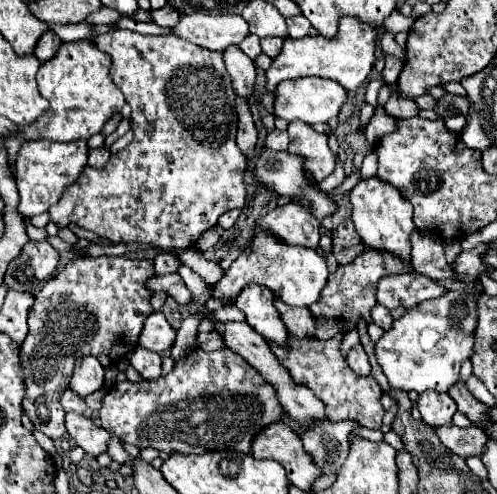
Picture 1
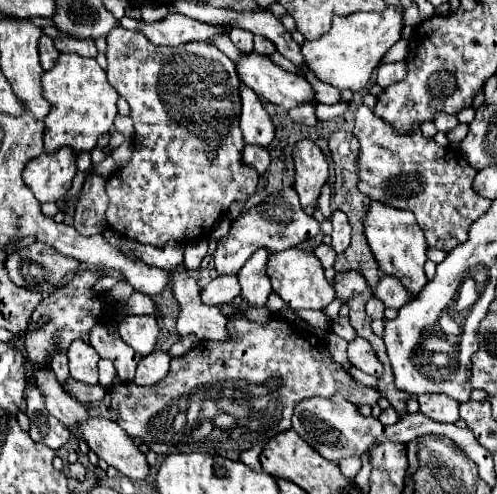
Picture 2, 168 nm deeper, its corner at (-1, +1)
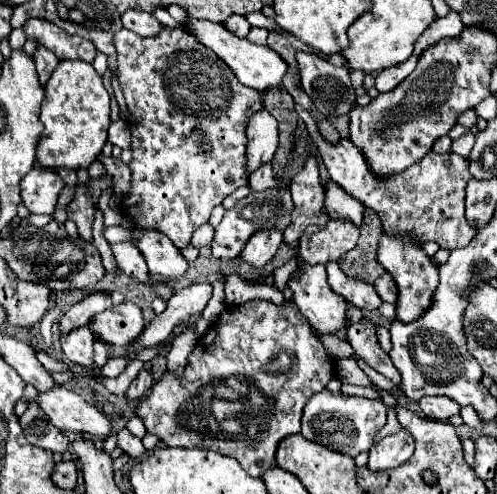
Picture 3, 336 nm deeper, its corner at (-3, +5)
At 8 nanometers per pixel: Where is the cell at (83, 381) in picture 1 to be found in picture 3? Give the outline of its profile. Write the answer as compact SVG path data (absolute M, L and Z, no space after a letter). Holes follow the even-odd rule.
M81 327L75 329L73 333L69 333L69 337L65 337L61 341L63 347L63 355L69 363L75 363L79 367L83 367L85 371L93 369L93 333L89 327Z

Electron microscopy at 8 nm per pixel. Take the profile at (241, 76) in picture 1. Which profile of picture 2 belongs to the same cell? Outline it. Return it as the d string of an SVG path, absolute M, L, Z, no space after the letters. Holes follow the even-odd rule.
M241 85L241 99L243 99L243 111L241 111L241 131L243 141L247 145L259 145L269 147L269 143L275 137L275 125L267 111L263 109L259 97L253 93L253 89L247 89Z

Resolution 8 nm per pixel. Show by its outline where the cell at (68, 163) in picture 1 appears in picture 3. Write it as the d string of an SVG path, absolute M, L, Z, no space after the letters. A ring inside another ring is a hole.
M35 167L21 179L23 205L31 213L51 215L55 211L55 205L57 205L57 199L63 187L65 183L55 173L55 169Z

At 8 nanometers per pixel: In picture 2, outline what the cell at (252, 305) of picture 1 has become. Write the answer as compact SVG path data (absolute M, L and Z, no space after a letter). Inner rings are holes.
M257 249L251 255L251 261L247 261L247 265L243 265L243 269L237 273L241 285L241 299L253 303L255 307L263 307L271 293L271 283L267 277L269 255L271 253L267 253L267 249Z

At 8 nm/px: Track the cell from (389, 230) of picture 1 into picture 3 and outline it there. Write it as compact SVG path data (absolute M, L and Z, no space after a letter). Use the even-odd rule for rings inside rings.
M383 231L379 249L377 249L377 261L385 267L387 273L393 275L393 279L397 283L397 289L399 289L397 319L409 323L409 321L415 321L417 317L421 317L421 313L425 313L425 309L429 309L431 297L433 297L433 293L437 289L437 281L439 281L435 263L423 251L423 241L407 237L407 235L389 235Z

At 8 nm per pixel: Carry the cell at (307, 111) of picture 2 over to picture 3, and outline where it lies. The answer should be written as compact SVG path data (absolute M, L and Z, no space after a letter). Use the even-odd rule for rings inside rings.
M297 105L295 111L305 121L307 131L317 143L321 159L327 165L331 179L339 187L343 187L349 195L353 195L357 201L375 209L387 233L415 235L421 241L435 241L441 245L441 249L447 251L455 247L465 247L471 241L471 237L477 233L477 229L465 217L465 187L467 181L471 179L467 159L453 153L439 155L429 151L423 159L419 159L405 171L379 177L371 171L363 151L355 147L351 139L343 139L337 145L331 145L319 135L315 127L315 119L309 115L309 111L305 111L301 105Z

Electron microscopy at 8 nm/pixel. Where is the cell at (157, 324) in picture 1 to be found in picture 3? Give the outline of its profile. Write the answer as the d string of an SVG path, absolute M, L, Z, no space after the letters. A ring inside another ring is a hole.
M129 301L95 315L91 323L91 331L95 335L117 347L125 347L137 341L143 329L145 329L143 311Z

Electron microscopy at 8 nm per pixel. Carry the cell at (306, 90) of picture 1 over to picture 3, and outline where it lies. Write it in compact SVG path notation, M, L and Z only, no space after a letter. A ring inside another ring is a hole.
M189 19L185 25L193 35L197 35L197 39L201 43L205 43L209 49L213 49L217 53L217 57L221 57L231 67L231 71L237 75L237 79L243 85L247 85L251 89L257 89L257 91L267 91L267 89L279 89L279 85L283 83L283 77L287 75L289 67L285 65L283 57L279 53L275 53L273 49L259 47L259 45L253 45L251 41L247 41L247 39L233 37L233 33L229 33L225 29L225 25L221 25L221 23Z

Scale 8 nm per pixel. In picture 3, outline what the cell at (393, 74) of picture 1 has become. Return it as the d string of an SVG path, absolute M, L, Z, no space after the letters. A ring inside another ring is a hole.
M411 55L411 57L409 57L407 61L403 61L401 65L393 65L393 67L389 67L389 69L383 69L383 71L377 75L377 79L375 79L375 87L377 87L381 93L395 89L405 77L411 75L411 71L415 69L415 65L417 65L417 57Z

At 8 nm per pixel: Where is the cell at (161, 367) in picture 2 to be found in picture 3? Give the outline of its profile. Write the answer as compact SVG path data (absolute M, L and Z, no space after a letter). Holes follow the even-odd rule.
M141 369L139 371L139 375L137 375L137 379L131 383L131 387L127 389L127 397L129 399L133 399L133 401L137 401L137 399L141 399L149 389L151 389L151 385L153 385L153 371L147 371L147 369Z

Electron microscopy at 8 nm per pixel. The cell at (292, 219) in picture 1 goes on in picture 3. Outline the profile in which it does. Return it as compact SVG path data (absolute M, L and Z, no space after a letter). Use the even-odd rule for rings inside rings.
M289 187L265 189L265 191L259 191L259 193L251 193L249 197L241 199L231 211L225 211L223 221L215 227L215 237L213 237L213 243L211 243L213 257L223 261L223 263L235 261L253 233L263 231L263 229L285 231L291 225L293 209L295 209L295 205L293 205Z

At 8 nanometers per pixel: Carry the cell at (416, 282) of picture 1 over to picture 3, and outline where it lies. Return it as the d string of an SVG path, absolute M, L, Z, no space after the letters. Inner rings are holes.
M389 273L381 275L377 281L375 281L375 291L379 293L379 297L387 303L397 303L397 285L393 281L393 277Z

